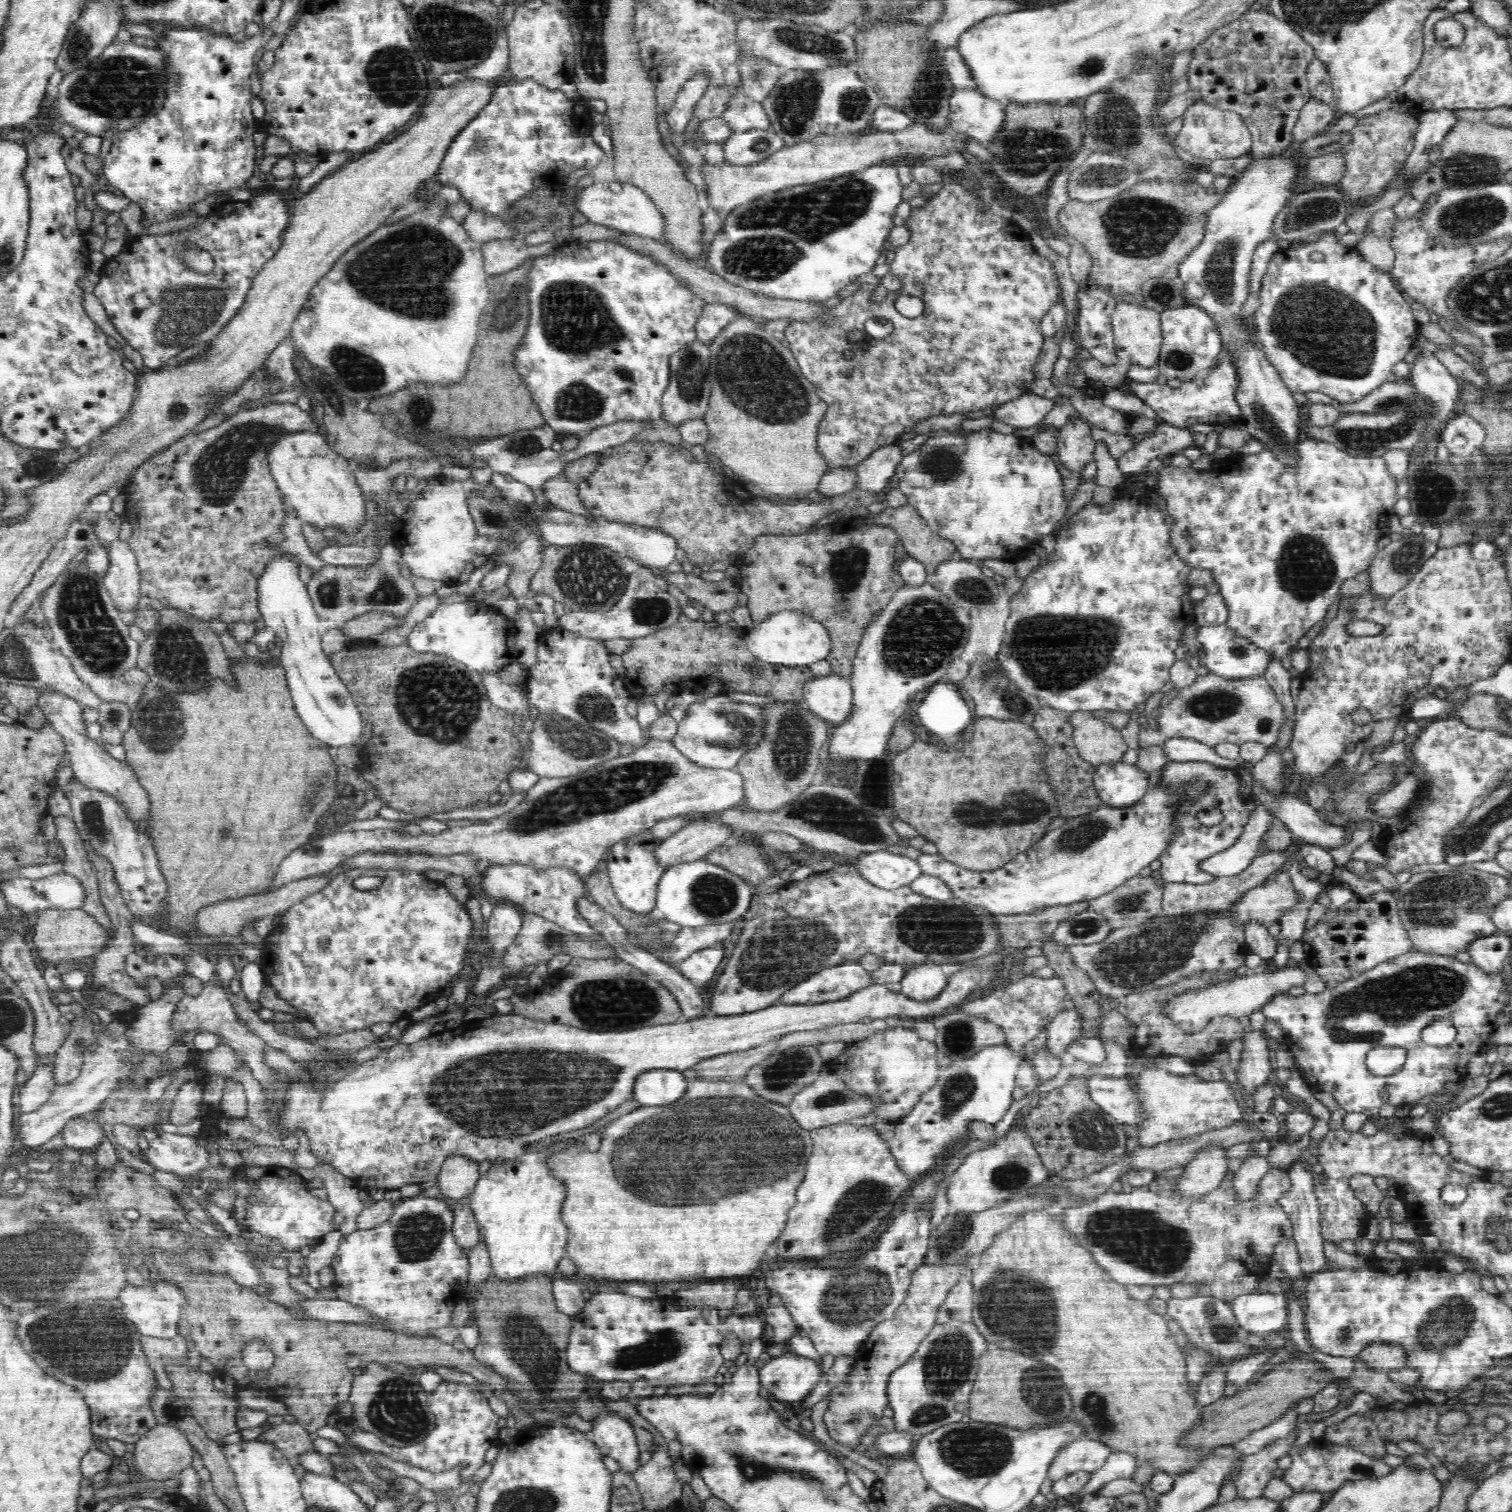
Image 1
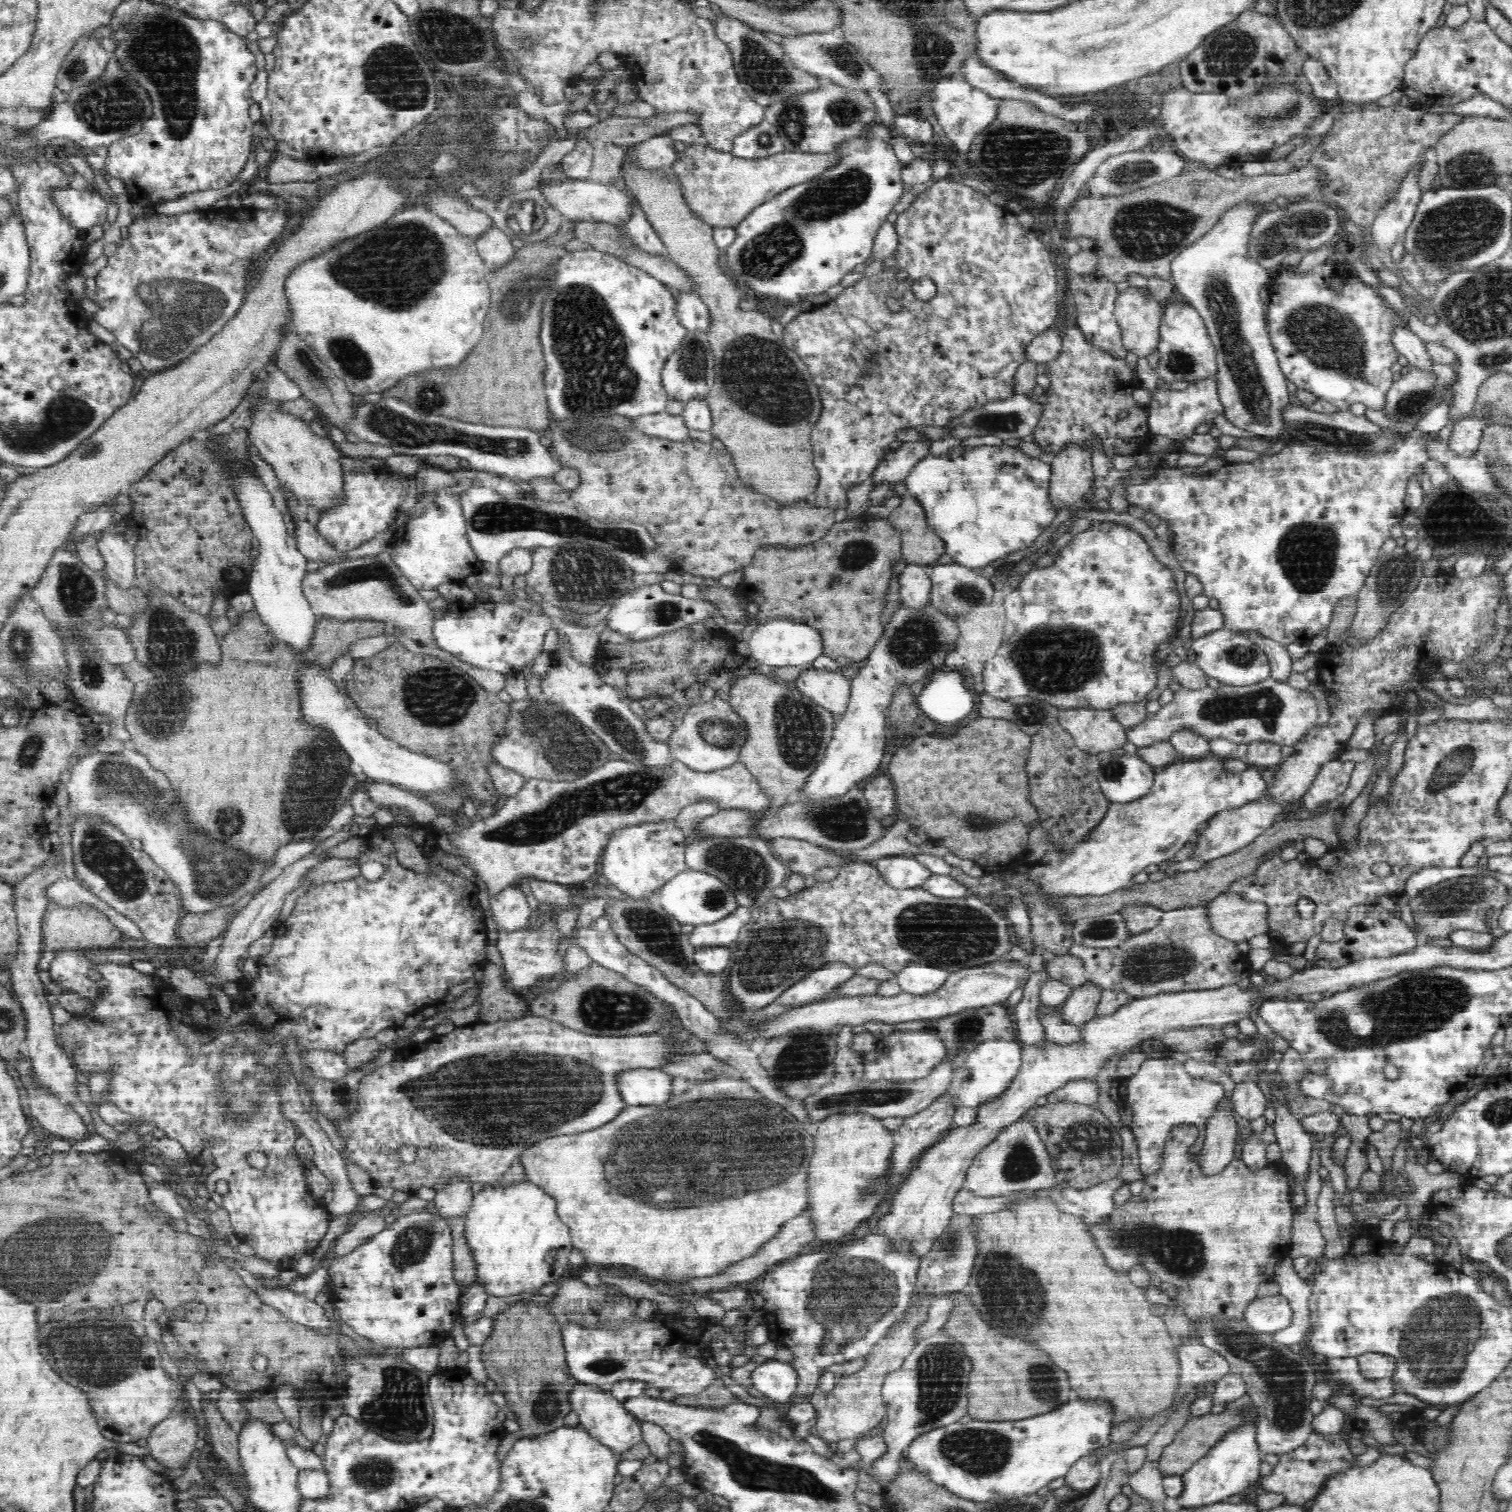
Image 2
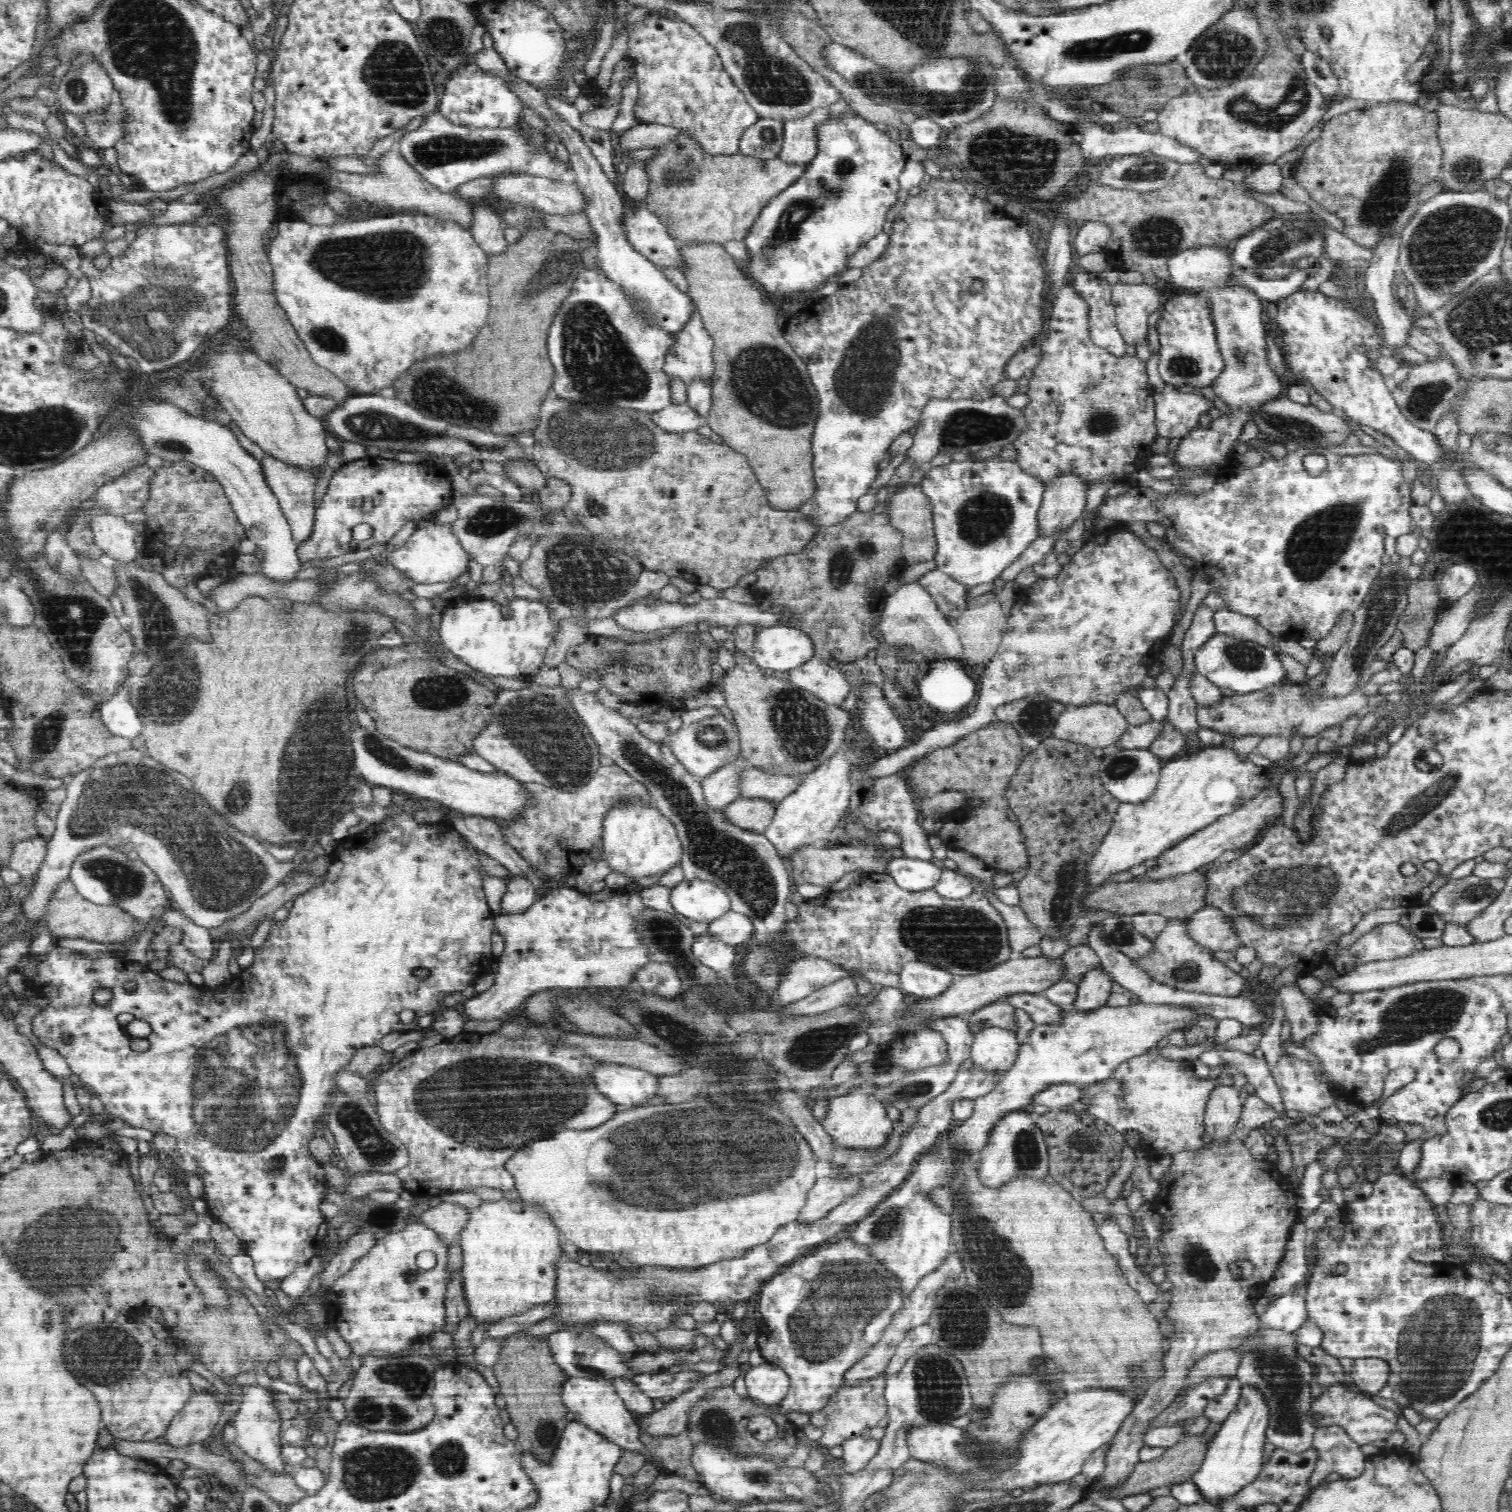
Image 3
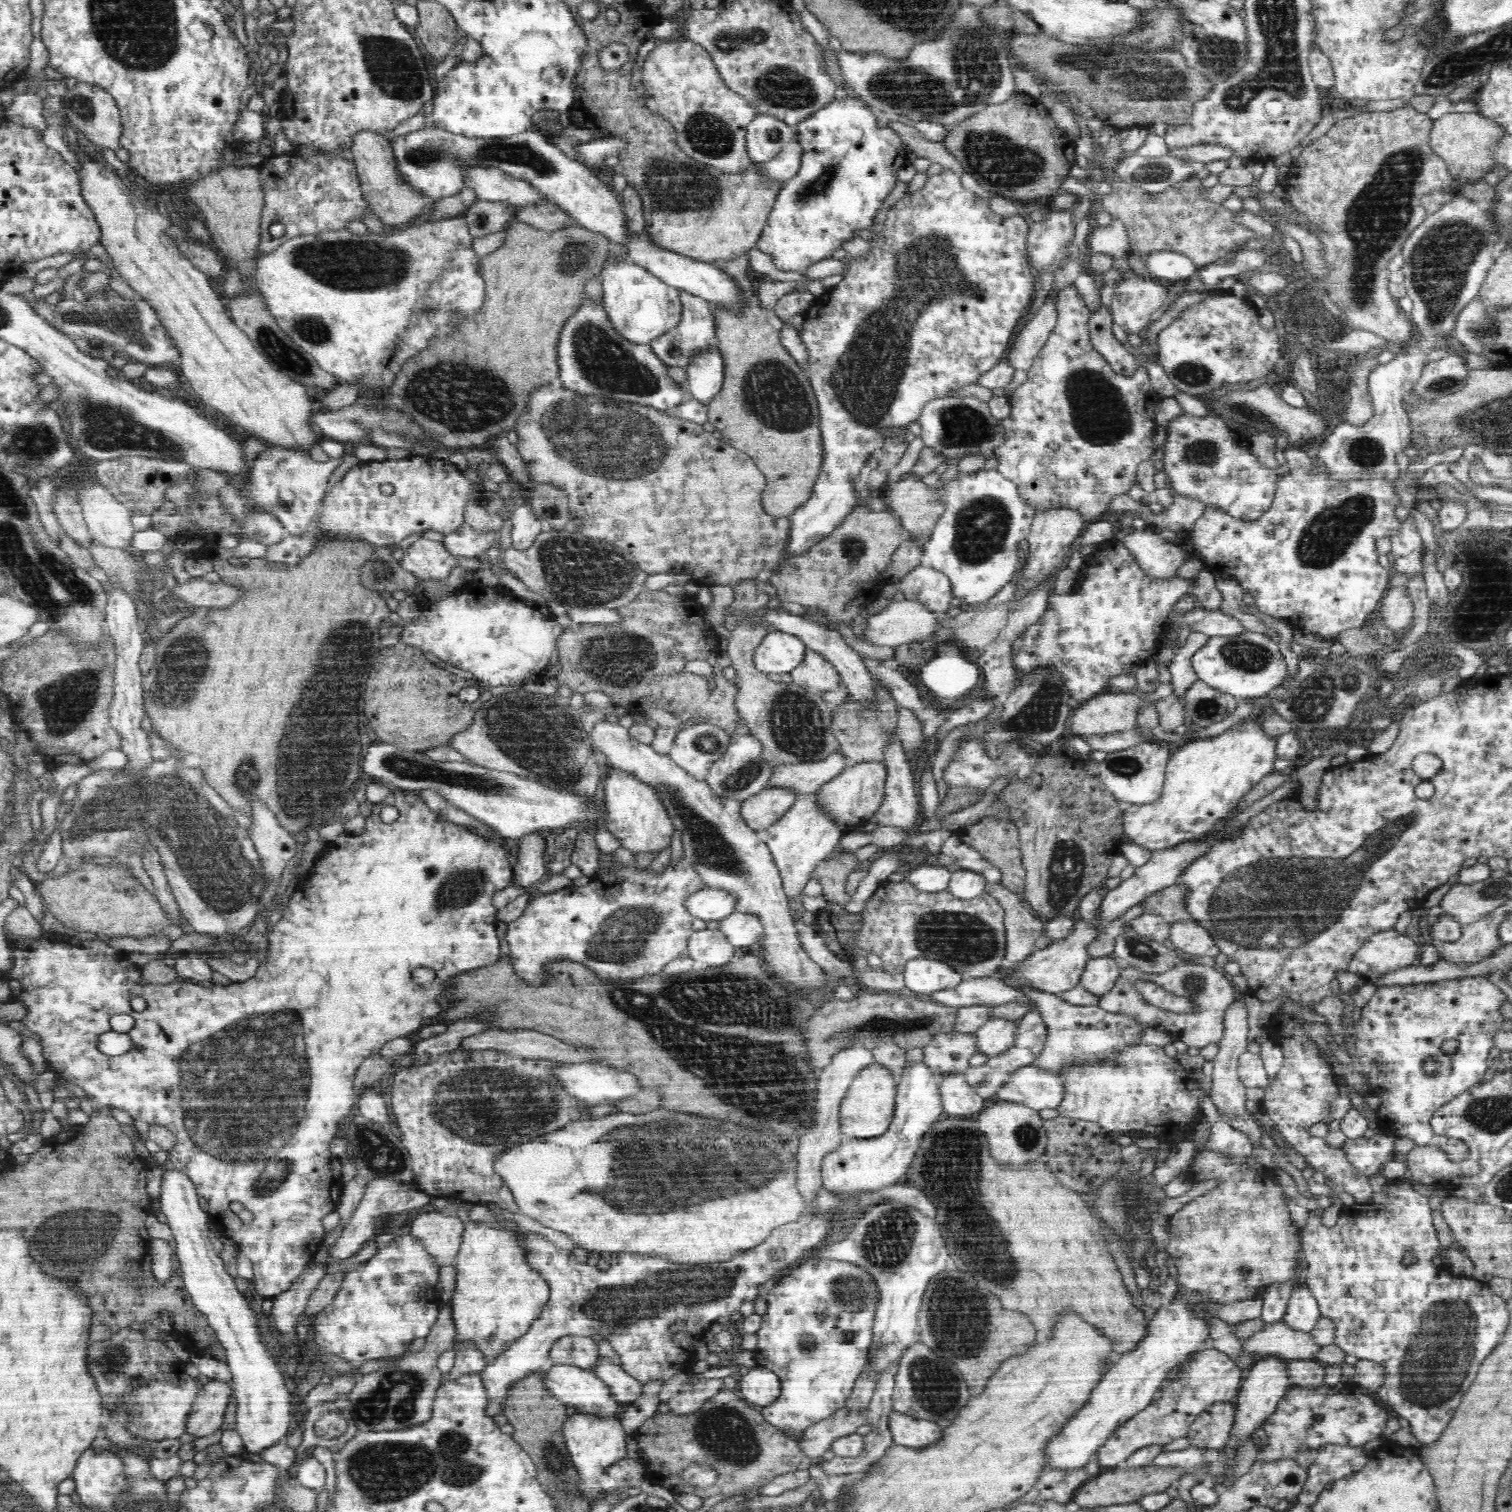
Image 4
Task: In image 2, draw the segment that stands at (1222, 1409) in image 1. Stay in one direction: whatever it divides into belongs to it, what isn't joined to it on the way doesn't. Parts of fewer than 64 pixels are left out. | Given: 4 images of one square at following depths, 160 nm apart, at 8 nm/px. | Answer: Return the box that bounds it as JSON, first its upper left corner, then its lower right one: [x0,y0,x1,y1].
[1158,1404,1260,1477]

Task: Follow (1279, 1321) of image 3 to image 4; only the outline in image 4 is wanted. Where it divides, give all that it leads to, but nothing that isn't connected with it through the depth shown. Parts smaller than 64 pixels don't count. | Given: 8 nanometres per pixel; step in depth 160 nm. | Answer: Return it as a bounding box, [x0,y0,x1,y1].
[1283,1284,1322,1333]

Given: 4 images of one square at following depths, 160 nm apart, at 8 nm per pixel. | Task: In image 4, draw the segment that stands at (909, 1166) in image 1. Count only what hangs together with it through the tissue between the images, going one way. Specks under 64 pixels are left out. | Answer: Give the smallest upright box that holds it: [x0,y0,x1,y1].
[976,1017,1018,1058]

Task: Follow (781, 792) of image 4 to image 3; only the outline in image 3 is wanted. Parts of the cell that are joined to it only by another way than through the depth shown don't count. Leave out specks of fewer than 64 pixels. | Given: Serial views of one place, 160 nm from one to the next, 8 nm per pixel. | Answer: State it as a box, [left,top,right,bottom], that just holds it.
[723,797,776,833]

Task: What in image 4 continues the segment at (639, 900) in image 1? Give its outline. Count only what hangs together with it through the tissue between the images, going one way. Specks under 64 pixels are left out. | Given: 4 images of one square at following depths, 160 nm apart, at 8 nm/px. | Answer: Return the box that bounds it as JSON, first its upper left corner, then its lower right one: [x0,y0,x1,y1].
[604,768,674,852]

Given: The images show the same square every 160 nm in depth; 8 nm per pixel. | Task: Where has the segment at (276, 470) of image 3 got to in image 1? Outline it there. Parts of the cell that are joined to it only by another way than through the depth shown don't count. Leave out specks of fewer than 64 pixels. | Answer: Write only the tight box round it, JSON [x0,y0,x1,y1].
[315,543,377,566]

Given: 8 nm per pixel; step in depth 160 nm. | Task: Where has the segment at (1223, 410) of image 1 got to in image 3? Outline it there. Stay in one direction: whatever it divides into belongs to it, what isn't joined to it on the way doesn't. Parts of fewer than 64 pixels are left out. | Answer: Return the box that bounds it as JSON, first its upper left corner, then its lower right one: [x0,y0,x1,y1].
[1153,390,1212,438]

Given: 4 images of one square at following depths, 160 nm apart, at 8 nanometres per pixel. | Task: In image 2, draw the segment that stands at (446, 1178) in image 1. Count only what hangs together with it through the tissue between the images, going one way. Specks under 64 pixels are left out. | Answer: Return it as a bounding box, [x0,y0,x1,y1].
[431,1177,474,1220]

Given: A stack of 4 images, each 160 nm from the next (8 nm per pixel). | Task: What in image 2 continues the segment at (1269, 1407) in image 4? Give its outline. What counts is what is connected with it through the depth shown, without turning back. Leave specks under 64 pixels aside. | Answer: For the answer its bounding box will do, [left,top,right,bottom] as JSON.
[1177,1424,1264,1508]

